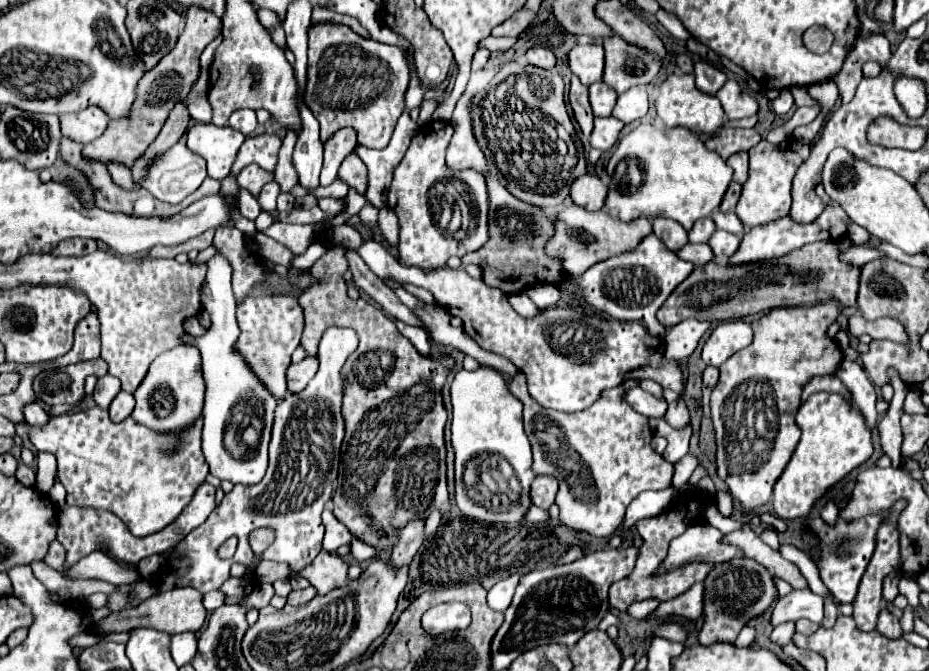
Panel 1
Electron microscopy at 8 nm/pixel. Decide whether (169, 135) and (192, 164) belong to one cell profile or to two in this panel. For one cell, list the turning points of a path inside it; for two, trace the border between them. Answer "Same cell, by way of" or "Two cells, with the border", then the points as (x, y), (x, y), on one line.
Two cells, with the border (137, 184), (146, 176), (147, 164), (155, 156), (163, 155), (163, 152), (166, 152), (178, 141), (183, 140)

